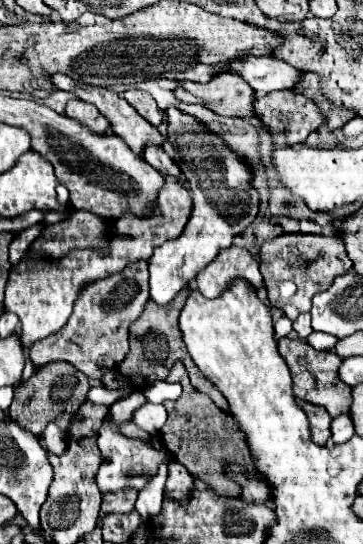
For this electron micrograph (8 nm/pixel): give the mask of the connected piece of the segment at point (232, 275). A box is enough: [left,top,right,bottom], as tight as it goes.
[197,246,263,298]

